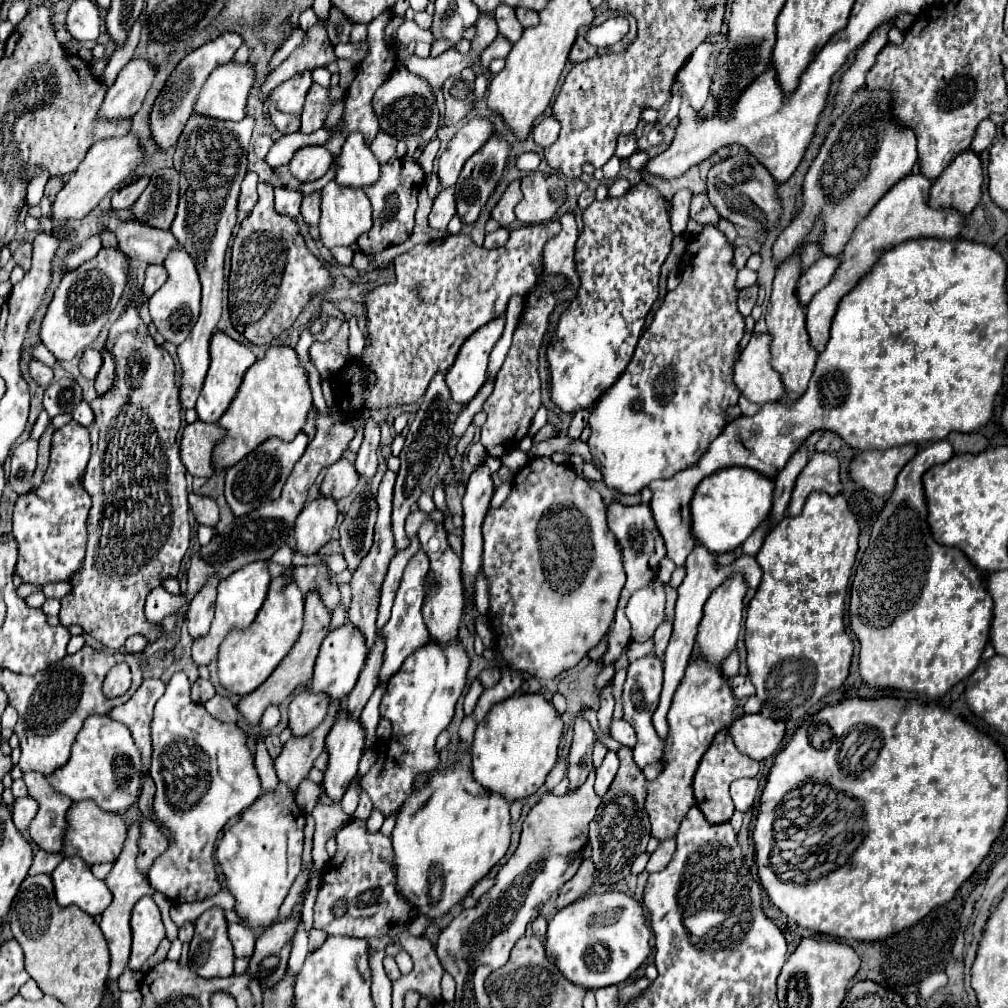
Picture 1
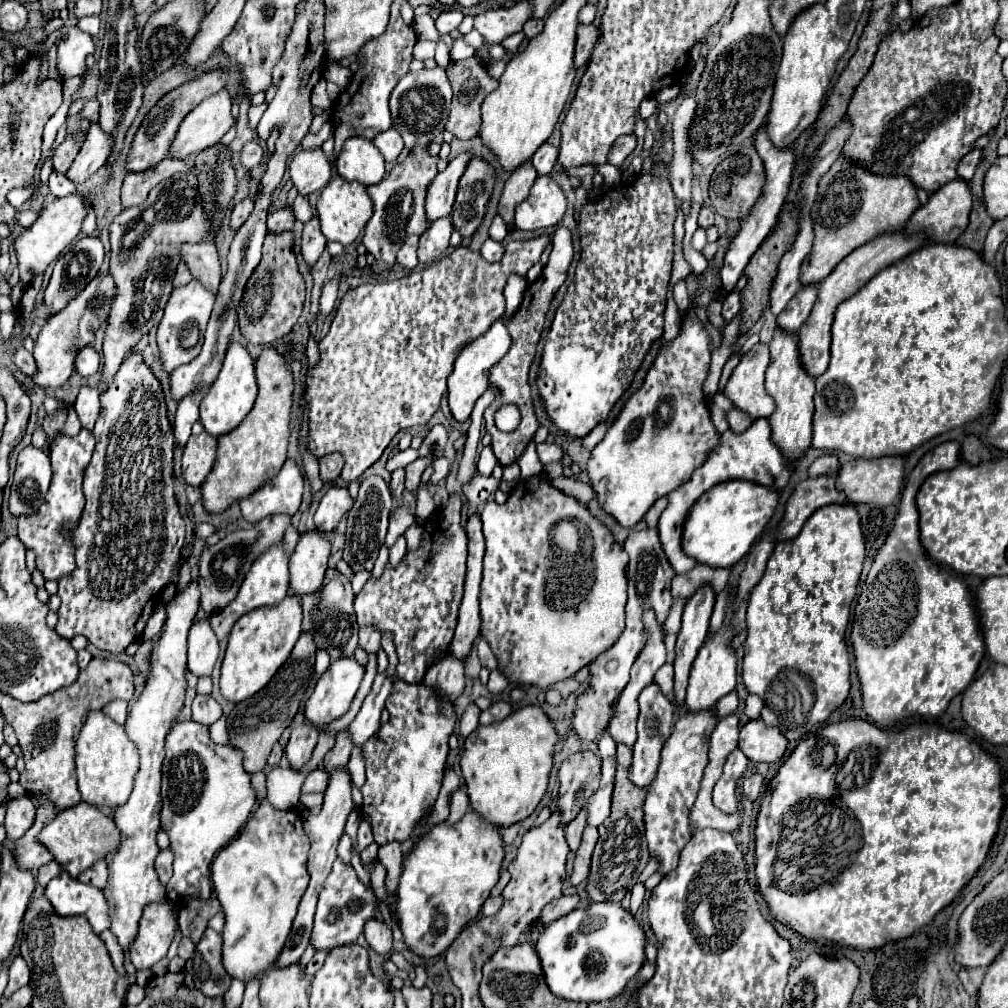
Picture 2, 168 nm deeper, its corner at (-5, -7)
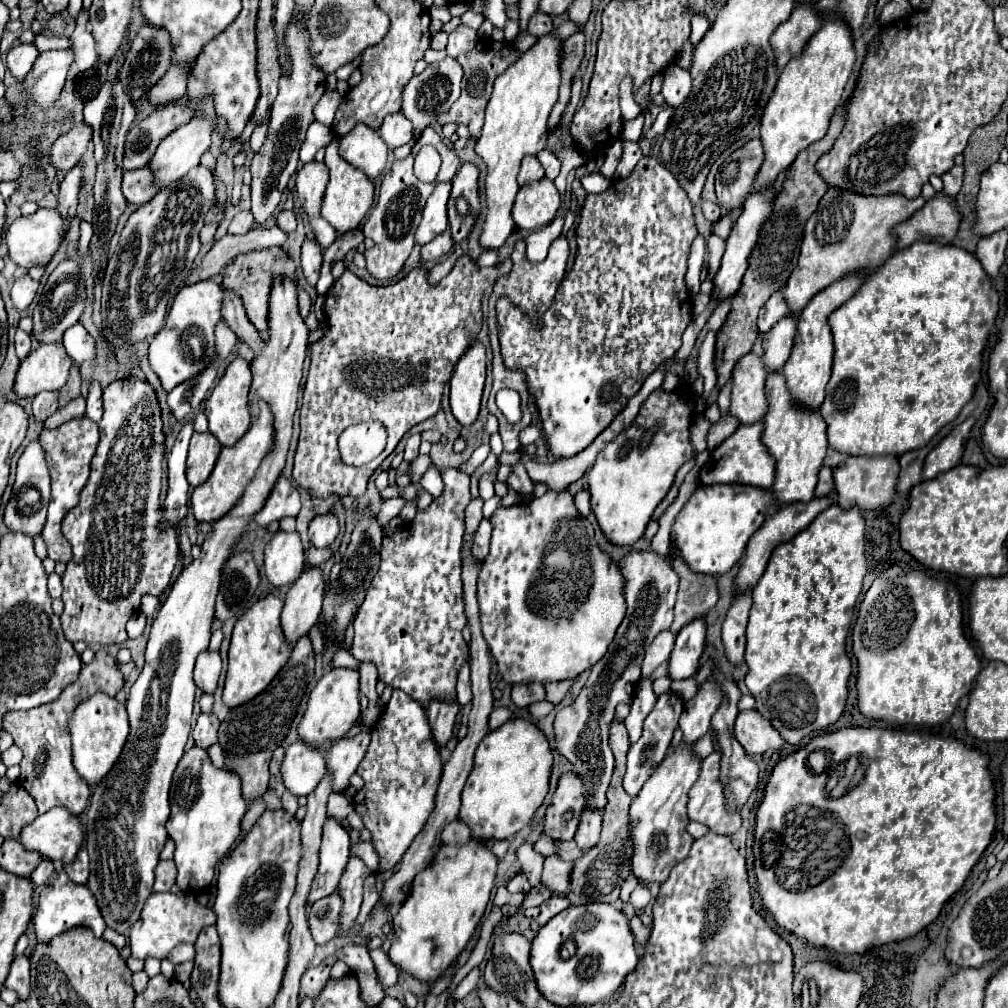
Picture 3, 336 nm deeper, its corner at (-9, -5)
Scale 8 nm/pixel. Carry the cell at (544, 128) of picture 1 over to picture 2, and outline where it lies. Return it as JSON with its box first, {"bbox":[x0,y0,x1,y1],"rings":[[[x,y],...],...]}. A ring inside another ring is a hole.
{"bbox":[532,142,558,176],"rings":[[[546,142],[532,156],[532,164],[534,164],[534,168],[538,170],[540,176],[548,176],[552,172],[556,158],[558,158],[558,148],[554,148],[550,142]]]}

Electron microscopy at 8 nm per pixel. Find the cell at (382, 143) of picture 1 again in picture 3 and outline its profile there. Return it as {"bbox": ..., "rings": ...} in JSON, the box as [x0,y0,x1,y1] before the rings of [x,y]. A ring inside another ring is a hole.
{"bbox":[378,112,412,150],"rings":[[[402,112],[386,116],[378,132],[380,132],[382,140],[388,144],[390,150],[394,150],[398,146],[404,146],[412,140],[412,124],[404,118]]]}

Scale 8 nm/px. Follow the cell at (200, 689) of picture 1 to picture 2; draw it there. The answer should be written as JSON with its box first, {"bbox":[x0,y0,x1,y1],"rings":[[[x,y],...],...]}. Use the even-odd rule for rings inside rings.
{"bbox":[192,696,222,726],"rings":[[[196,696],[192,702],[192,720],[204,726],[214,724],[222,716],[222,708],[212,696]]]}

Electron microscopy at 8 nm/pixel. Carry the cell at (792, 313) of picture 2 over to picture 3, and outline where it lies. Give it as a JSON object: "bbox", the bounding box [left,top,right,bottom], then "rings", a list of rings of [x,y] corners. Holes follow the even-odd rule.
{"bbox":[764,314,798,370],"rings":[[[786,314],[780,322],[774,324],[774,328],[770,328],[764,334],[764,364],[768,370],[780,370],[782,364],[788,360],[790,350],[792,350],[792,342],[796,336],[796,324],[798,324],[798,316]]]}

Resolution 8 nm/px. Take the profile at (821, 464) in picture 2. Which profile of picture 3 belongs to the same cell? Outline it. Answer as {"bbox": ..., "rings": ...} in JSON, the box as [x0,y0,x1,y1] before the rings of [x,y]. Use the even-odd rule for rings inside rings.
{"bbox":[816,466,834,496],"rings":[[[822,466],[818,474],[818,484],[816,484],[816,496],[826,496],[828,492],[834,490],[834,478],[832,478],[832,468]]]}

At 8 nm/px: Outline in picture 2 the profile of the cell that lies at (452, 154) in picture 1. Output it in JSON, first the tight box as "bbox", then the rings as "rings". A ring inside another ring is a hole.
{"bbox":[426,152,472,222],"rings":[[[468,152],[460,154],[458,158],[454,158],[448,168],[444,172],[438,172],[436,178],[432,180],[428,194],[426,194],[426,220],[434,222],[438,218],[450,216],[452,212],[452,204],[456,198],[456,188],[458,188],[458,180],[464,174],[468,160],[472,156]]]}

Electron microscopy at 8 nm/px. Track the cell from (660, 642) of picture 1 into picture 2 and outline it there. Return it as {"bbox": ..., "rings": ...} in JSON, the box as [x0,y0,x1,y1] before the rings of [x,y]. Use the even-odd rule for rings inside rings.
{"bbox":[654,664,676,706],"rings":[[[664,664],[656,672],[654,682],[660,686],[660,690],[664,690],[664,694],[672,702],[672,706],[676,706],[676,700],[674,700],[674,668],[672,668],[672,664]]]}

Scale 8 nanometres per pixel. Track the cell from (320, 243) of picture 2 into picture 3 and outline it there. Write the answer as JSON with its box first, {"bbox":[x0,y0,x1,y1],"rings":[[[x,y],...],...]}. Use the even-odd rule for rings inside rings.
{"bbox":[302,240,322,284],"rings":[[[304,240],[302,244],[302,272],[308,280],[308,284],[316,284],[318,274],[322,266],[322,248],[316,244],[316,240]]]}

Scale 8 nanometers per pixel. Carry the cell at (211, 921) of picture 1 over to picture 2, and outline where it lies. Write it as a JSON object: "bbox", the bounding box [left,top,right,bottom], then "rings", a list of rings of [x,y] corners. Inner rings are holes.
{"bbox":[194,928,232,998],"rings":[[[206,928],[194,954],[194,986],[208,998],[224,996],[232,982],[220,962],[220,942],[220,934]]]}

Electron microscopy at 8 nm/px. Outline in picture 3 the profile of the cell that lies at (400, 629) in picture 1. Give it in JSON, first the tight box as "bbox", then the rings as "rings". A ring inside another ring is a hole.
{"bbox":[326,728,370,792],"rings":[[[364,728],[360,734],[352,738],[338,740],[326,754],[326,768],[332,772],[334,792],[346,790],[348,778],[356,772],[368,744],[370,744],[370,728]]]}

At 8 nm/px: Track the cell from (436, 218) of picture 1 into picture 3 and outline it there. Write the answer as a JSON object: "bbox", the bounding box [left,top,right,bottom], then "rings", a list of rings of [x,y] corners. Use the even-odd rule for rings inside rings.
{"bbox":[422,232,452,262],"rings":[[[442,232],[442,236],[436,236],[436,240],[428,242],[422,246],[422,260],[424,262],[430,262],[430,260],[438,260],[442,258],[444,254],[448,254],[452,250],[452,236],[450,232]]]}

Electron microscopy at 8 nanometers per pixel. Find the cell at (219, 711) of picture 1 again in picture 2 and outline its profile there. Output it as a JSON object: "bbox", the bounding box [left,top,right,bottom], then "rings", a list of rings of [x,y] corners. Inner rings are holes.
{"bbox":[210,716,228,744],"rings":[[[224,716],[210,726],[210,738],[214,744],[228,744],[228,730],[224,726]]]}

